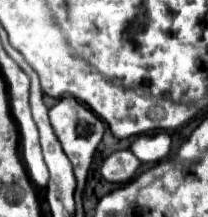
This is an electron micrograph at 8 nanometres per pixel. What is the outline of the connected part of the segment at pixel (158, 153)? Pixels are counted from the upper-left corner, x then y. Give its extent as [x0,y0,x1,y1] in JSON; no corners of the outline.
[132,133,172,163]

